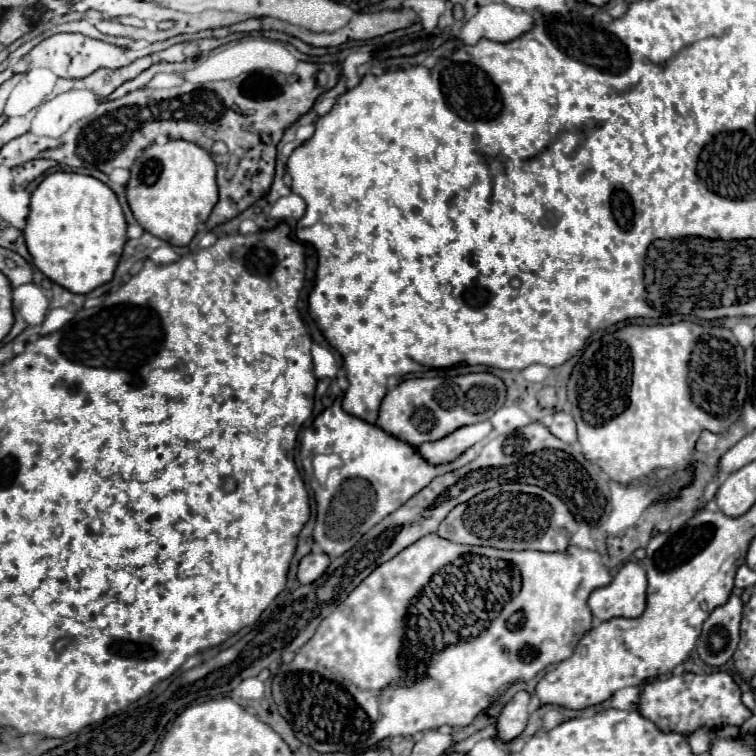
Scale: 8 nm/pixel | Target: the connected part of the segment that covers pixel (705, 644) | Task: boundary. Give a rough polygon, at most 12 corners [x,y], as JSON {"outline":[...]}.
{"outline":[[736,595],[704,621],[696,651],[712,667],[732,659],[740,641]]}

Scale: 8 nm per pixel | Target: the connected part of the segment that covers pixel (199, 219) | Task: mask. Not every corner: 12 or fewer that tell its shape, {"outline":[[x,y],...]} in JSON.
{"outline":[[190,141],[140,151],[126,199],[144,231],[188,245],[218,201]]}

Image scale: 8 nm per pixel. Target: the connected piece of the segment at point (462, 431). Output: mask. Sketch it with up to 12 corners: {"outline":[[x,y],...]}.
{"outline":[[490,421],[458,427],[418,451],[432,465],[450,463],[488,437]]}

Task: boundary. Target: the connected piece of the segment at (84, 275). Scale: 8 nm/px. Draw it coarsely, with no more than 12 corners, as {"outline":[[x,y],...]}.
{"outline":[[46,175],[22,233],[72,293],[108,283],[128,239],[114,191]]}

